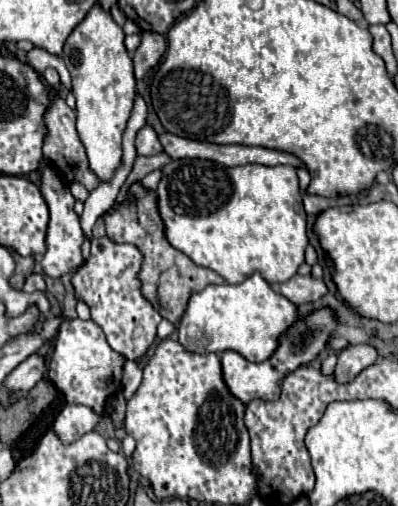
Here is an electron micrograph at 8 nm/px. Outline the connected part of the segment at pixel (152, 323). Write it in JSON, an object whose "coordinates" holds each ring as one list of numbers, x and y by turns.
{"coordinates":[[102,237,92,239,90,259,72,275,76,297,86,301,92,313,92,321,102,327,110,347,132,361,140,361,140,357,154,343,156,325,162,319,160,313,156,313,140,293,140,263,142,255,134,245,118,245,108,237]]}

